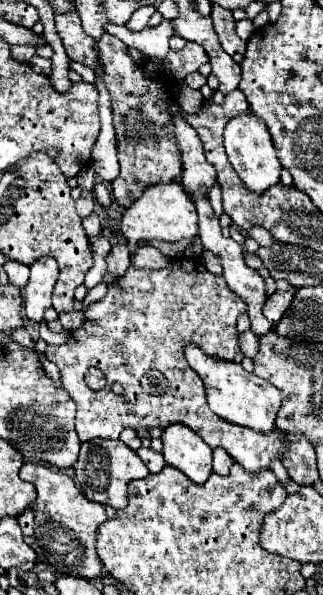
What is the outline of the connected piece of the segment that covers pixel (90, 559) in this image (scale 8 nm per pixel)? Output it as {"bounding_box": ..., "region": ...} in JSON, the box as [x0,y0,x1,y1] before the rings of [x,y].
{"bounding_box":[21,462,107,578],"region":[[[27,462],[21,466],[21,478],[35,484],[37,488],[37,500],[33,502],[35,538],[37,544],[47,550],[47,564],[57,572],[77,574],[83,578],[101,578],[103,566],[95,552],[95,532],[97,526],[107,520],[105,506],[87,500],[85,494],[81,494],[81,490],[75,486],[75,482],[53,466]]]}

